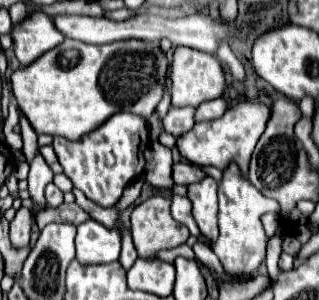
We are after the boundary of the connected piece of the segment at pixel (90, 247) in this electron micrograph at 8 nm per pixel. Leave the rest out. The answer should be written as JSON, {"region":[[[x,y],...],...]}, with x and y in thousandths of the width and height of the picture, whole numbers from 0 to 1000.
{"region":[[[273,733],[241,760],[241,867],[254,880],[335,880],[373,867],[386,780],[367,753],[335,760],[298,733]]]}

